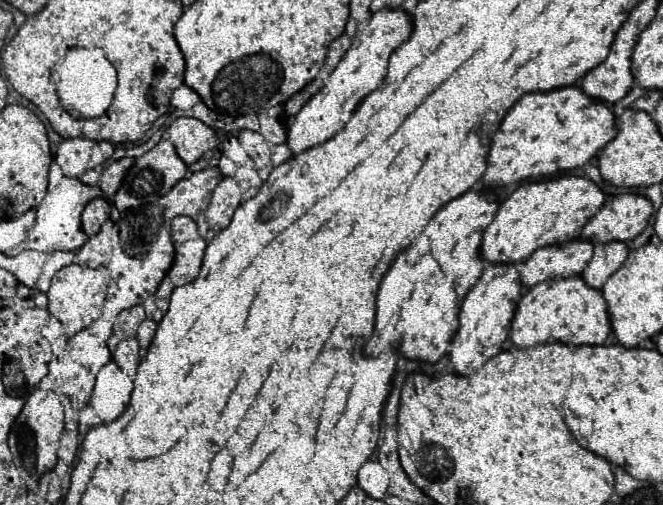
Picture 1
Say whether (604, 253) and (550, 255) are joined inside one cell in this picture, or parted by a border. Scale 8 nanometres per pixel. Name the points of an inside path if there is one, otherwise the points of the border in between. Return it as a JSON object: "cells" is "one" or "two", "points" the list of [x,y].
{"cells":"two","points":[[580,276],[581,272],[583,272],[583,270],[585,269],[587,262],[589,262],[589,260],[592,258],[594,252],[594,245]]}

